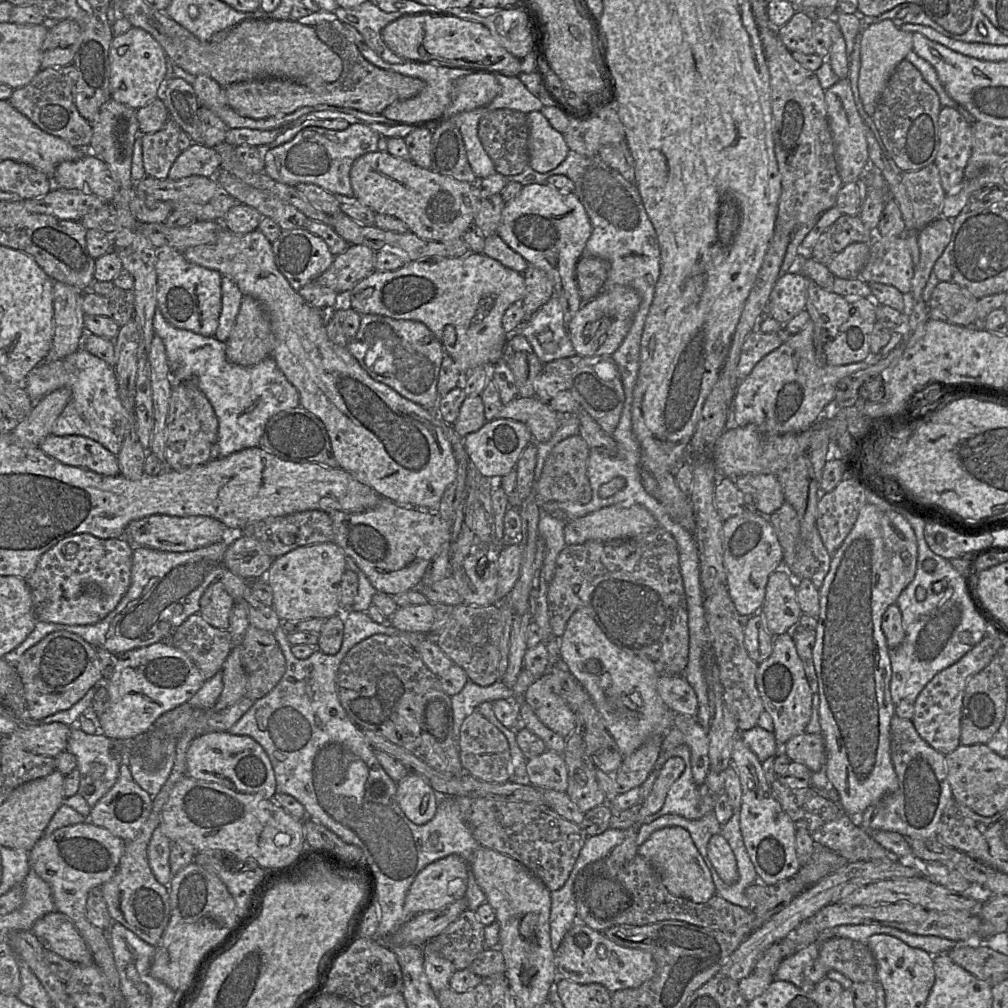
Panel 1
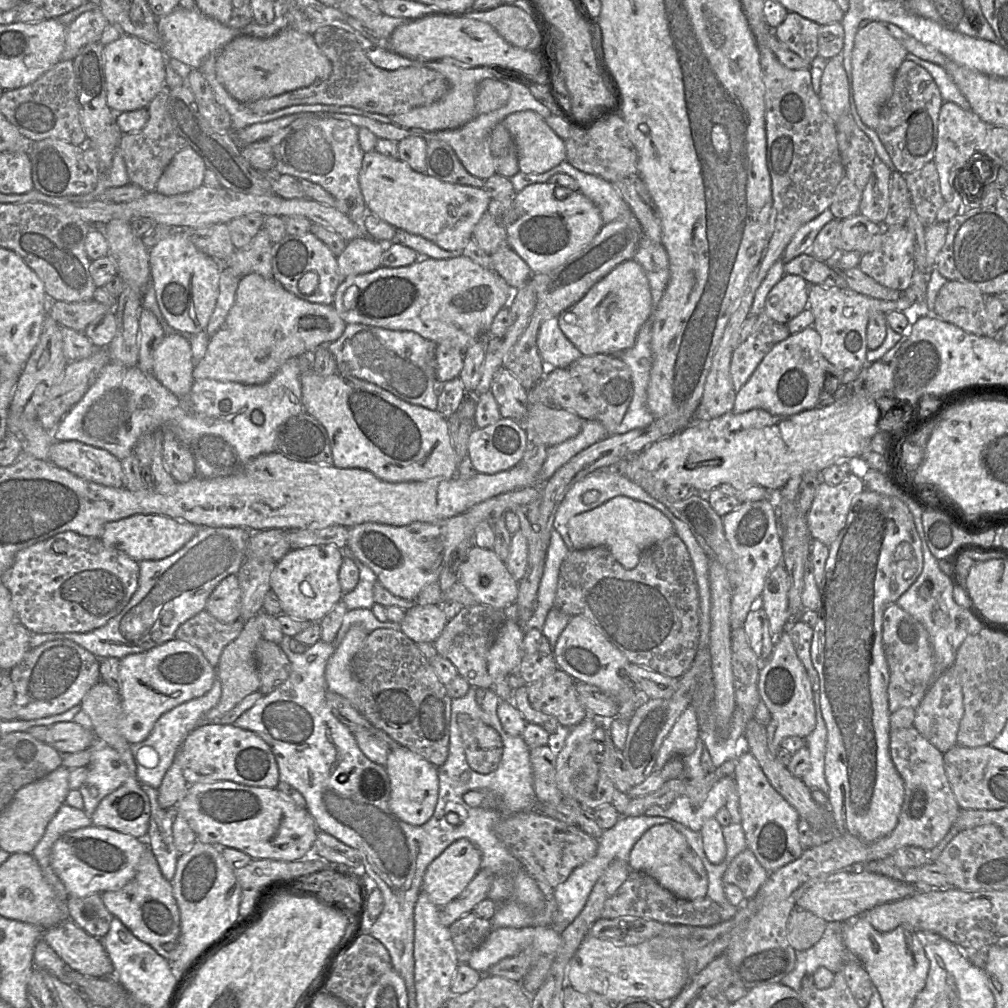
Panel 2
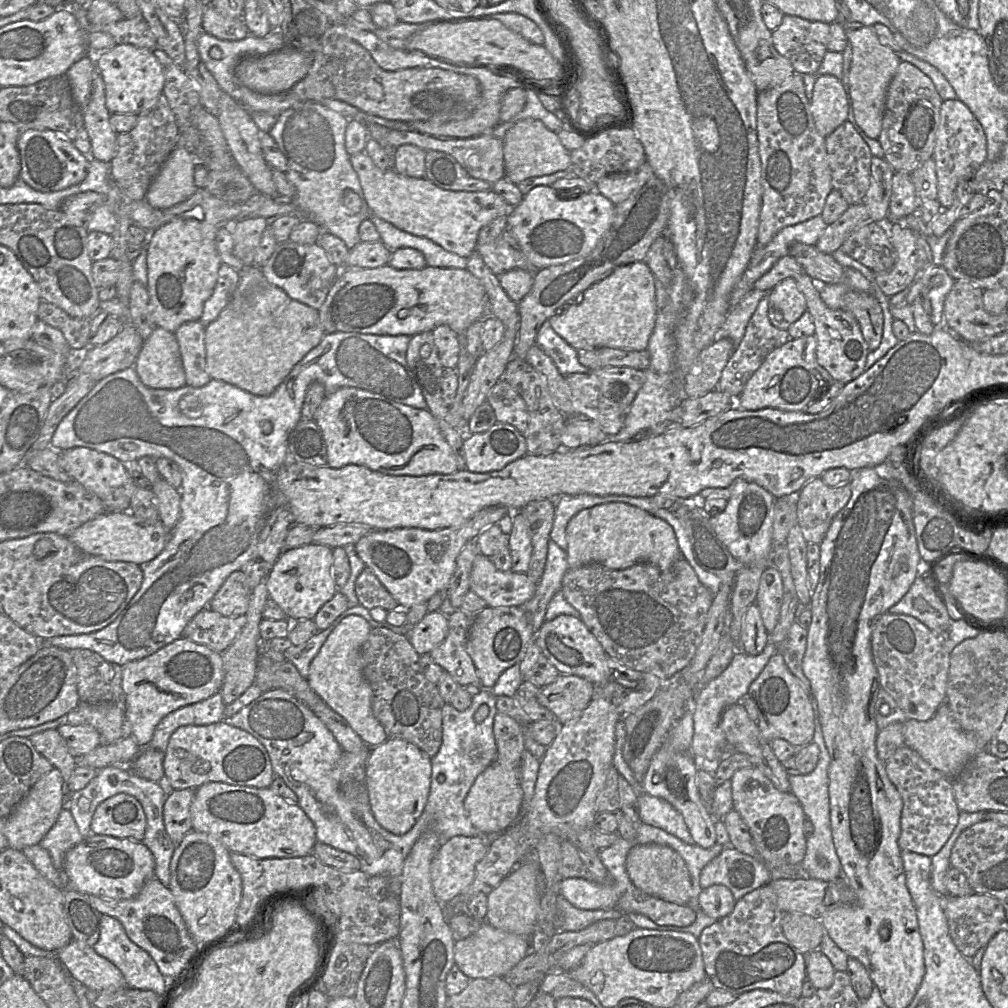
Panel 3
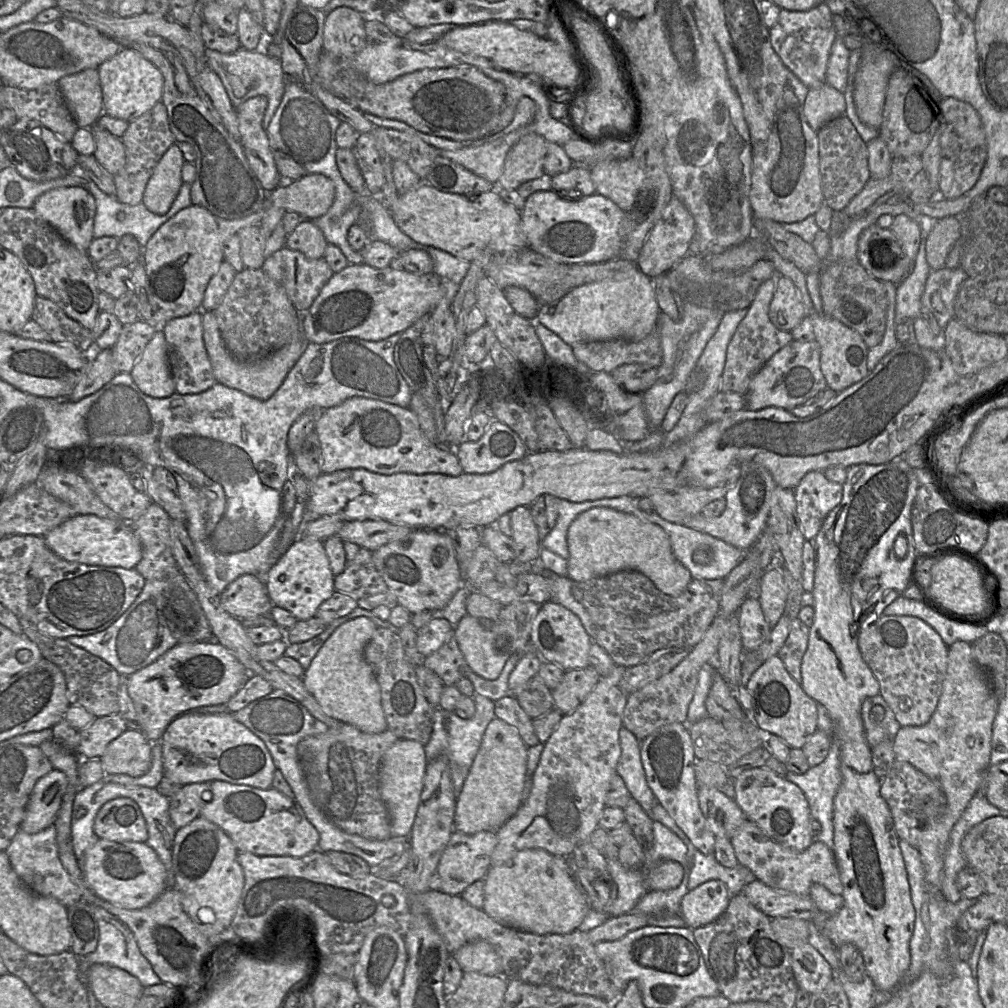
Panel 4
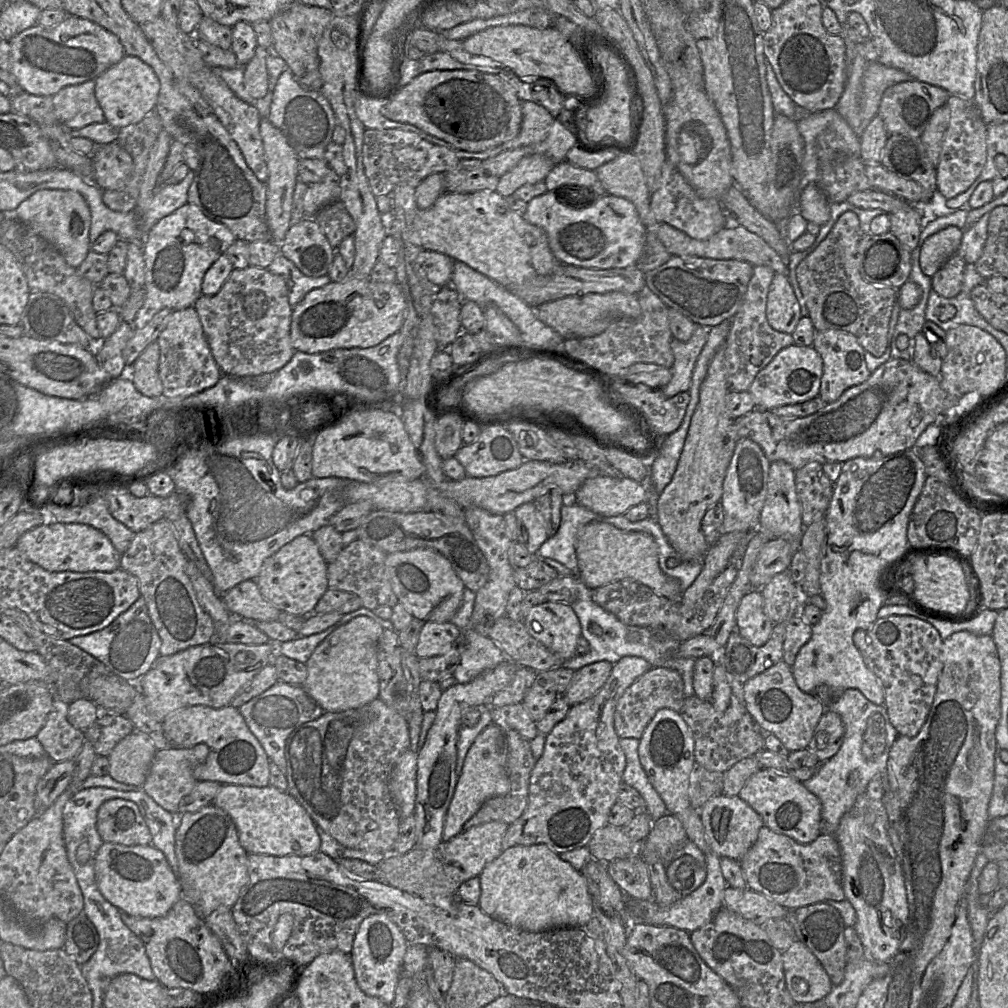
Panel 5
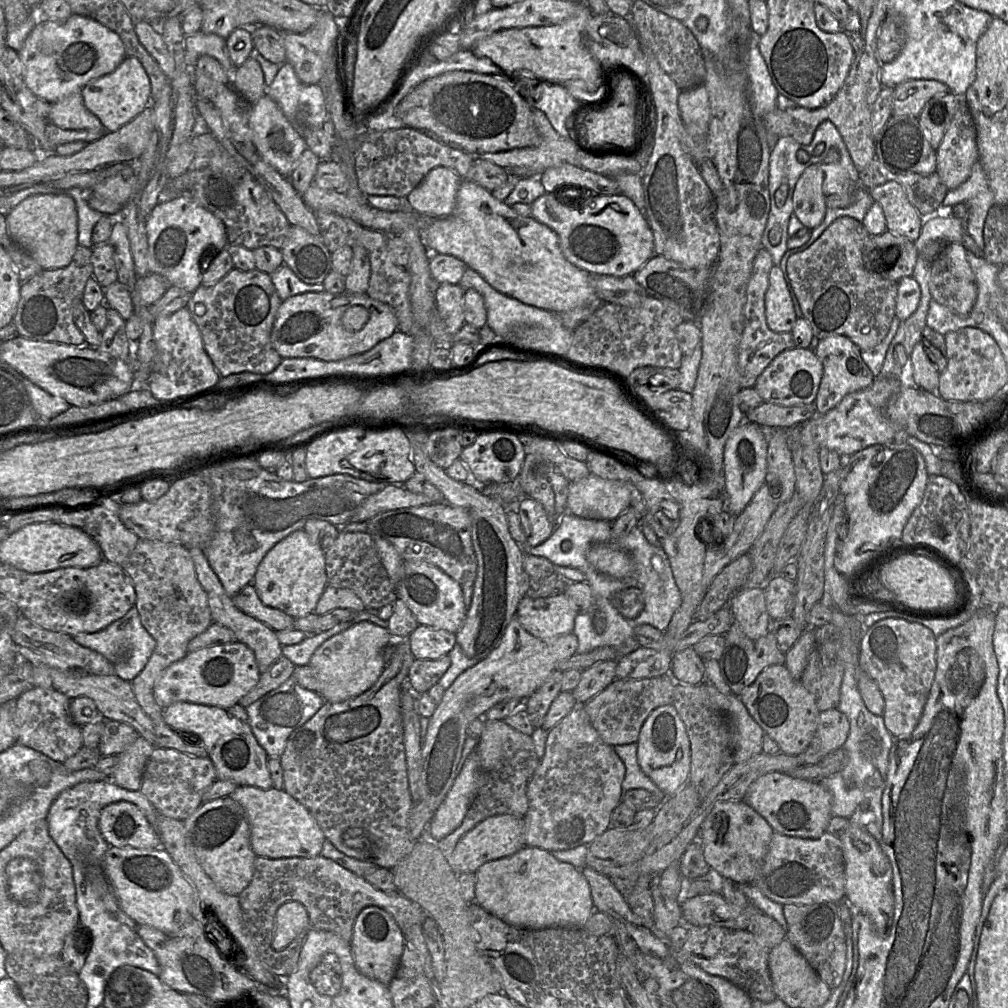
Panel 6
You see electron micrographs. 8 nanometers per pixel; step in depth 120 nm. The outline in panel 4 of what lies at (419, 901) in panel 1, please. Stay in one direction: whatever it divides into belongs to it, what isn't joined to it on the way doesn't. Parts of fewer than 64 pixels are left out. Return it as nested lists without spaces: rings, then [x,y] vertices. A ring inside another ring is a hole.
[[[454,831],[437,866],[436,887],[443,893],[461,896],[468,886],[485,878],[491,868],[491,856],[496,844],[496,832],[480,831],[466,834]]]

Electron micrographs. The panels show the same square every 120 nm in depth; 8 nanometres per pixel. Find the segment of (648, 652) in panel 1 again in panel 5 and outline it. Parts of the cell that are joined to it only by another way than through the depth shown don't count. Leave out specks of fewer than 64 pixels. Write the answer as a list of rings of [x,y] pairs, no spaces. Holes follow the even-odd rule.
[[[729,564],[694,605],[684,605],[680,600],[670,600],[646,585],[633,580],[620,580],[592,589],[592,600],[629,626],[663,629],[680,642],[706,633],[712,626],[723,604],[729,587],[738,573],[738,565]]]

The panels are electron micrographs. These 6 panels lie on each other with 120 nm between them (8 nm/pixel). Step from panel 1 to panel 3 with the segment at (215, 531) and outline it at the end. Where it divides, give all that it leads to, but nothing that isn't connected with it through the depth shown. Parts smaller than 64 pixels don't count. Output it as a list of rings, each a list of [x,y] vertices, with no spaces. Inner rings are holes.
[[[106,512],[87,521],[71,533],[68,538],[87,554],[98,556],[106,561],[123,561],[137,565],[149,562],[164,549],[170,530],[160,521],[143,525],[130,513]]]

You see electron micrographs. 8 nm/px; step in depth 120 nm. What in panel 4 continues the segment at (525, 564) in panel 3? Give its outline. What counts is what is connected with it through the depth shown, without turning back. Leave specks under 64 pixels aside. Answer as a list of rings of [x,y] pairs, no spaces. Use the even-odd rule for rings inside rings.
[[[519,506],[510,514],[516,561],[529,562],[540,557],[542,543],[528,506]]]

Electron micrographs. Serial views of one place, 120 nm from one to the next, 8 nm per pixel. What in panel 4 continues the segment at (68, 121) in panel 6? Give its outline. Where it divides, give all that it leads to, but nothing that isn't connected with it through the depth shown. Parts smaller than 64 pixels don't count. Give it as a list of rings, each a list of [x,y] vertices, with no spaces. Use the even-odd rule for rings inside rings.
[[[98,69],[64,76],[58,88],[79,128],[91,128],[104,112]]]

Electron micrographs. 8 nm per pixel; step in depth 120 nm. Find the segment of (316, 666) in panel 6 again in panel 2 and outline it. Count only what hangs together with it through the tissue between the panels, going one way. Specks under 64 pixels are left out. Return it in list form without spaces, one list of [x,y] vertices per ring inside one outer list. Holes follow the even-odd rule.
[[[353,625],[346,633],[325,670],[328,691],[341,695],[355,705],[357,680],[352,672],[352,659],[361,648],[368,633],[360,625]]]

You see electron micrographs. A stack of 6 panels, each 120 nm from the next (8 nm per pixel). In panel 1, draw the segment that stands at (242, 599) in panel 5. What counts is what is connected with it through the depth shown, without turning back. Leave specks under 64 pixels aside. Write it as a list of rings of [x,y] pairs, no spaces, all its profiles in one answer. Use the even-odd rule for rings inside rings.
[[[219,580],[211,583],[200,598],[199,613],[213,627],[228,630],[235,601]]]

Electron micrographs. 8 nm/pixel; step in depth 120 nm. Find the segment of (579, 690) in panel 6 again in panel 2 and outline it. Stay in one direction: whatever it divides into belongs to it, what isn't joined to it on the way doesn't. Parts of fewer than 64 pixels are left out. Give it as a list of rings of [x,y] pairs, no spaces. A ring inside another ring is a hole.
[[[560,668],[527,685],[531,706],[555,717],[563,728],[577,725],[588,715],[578,700],[575,680]]]

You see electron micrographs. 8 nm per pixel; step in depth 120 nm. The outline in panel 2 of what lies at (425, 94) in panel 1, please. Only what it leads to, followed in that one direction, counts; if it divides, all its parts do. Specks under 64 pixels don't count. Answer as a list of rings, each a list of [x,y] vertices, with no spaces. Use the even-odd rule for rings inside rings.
[[[411,63],[411,66],[427,67],[443,74],[449,82],[449,90],[443,98],[431,105],[417,107],[405,113],[390,117],[393,124],[407,129],[421,129],[427,132],[438,132],[449,129],[457,129],[463,126],[478,115],[476,110],[478,84],[484,79],[495,78],[493,73],[485,69],[461,68],[446,63]]]

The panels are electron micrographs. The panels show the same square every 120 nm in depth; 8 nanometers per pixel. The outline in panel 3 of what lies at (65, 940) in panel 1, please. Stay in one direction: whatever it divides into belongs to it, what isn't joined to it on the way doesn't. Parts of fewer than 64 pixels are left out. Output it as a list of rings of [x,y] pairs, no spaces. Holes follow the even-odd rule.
[[[72,939],[54,953],[68,975],[88,989],[119,990],[127,987],[121,971],[108,959],[98,955],[93,947]]]

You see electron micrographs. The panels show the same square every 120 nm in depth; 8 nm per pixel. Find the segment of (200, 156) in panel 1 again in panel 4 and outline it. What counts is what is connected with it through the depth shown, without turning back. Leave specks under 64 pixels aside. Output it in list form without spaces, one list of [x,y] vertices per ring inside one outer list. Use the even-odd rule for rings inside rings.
[[[174,143],[162,156],[150,177],[142,202],[152,213],[163,215],[169,211],[183,184],[182,151]]]

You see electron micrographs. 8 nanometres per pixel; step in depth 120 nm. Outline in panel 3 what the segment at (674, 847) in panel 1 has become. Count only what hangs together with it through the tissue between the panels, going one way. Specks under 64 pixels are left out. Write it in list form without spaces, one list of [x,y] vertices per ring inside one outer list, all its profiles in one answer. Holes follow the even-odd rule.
[[[655,843],[633,846],[627,854],[626,870],[633,885],[646,894],[679,905],[687,905],[692,897],[687,865],[680,854],[669,846]]]

